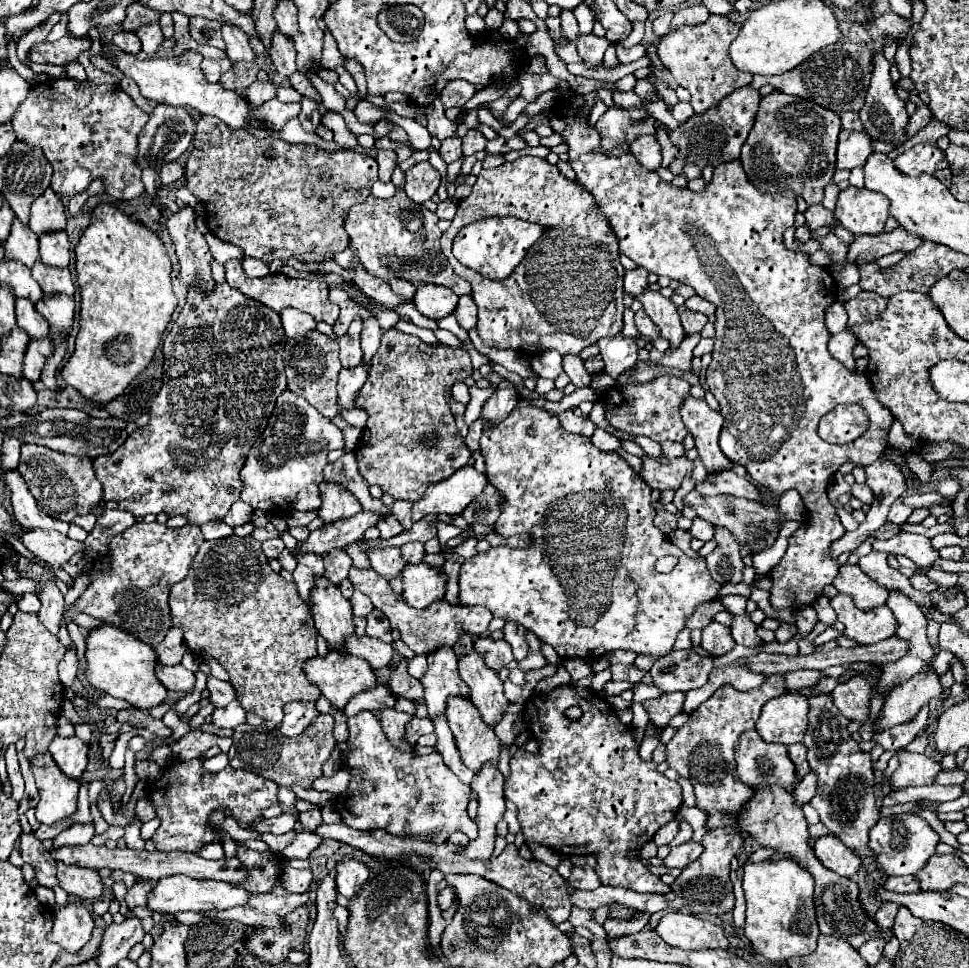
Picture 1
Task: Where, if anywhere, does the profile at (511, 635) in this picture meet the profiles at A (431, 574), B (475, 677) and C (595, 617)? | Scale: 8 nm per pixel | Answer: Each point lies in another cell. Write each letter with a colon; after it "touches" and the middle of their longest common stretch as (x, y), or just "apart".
A: apart
B: apart
C: touches (518, 624)

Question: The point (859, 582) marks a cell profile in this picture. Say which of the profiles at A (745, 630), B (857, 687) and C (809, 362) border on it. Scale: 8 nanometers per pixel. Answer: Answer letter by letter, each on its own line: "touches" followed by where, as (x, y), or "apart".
A: apart
B: apart
C: touches (836, 575)

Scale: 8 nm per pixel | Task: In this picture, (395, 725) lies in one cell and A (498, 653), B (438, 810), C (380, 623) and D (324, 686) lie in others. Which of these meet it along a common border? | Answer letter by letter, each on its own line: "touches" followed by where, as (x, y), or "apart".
A: apart
B: touches (390, 742)
C: apart
D: apart

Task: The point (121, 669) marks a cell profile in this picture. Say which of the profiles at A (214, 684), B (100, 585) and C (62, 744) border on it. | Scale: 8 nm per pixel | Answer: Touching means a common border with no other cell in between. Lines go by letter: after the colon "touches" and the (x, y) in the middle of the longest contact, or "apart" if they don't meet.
A: apart
B: touches (131, 633)
C: apart

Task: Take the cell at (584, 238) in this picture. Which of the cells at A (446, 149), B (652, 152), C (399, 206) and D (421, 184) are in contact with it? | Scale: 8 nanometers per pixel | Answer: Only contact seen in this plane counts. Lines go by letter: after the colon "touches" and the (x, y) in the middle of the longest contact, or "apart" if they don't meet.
A: apart
B: apart
C: touches (462, 278)
D: apart

